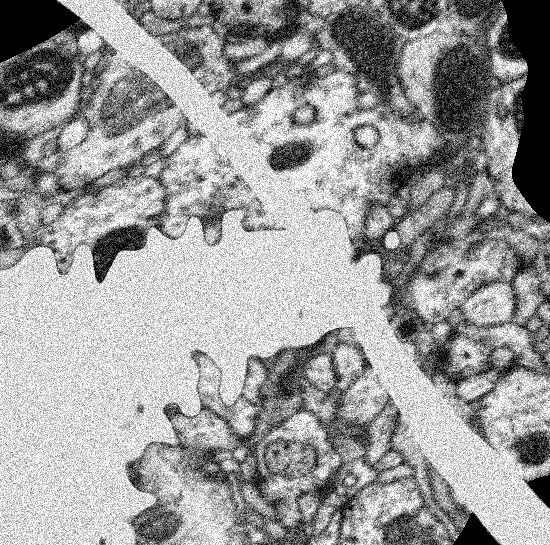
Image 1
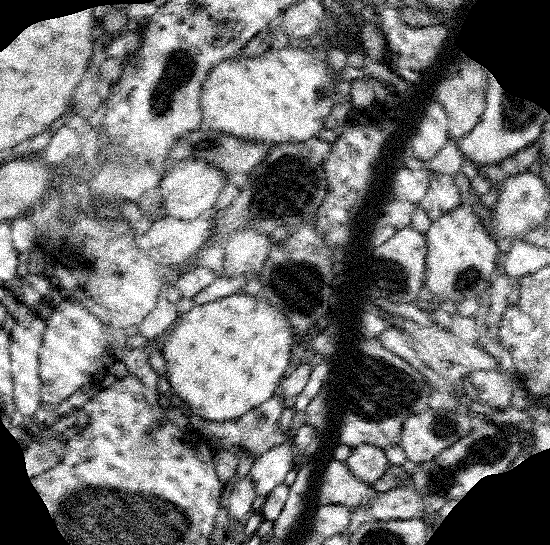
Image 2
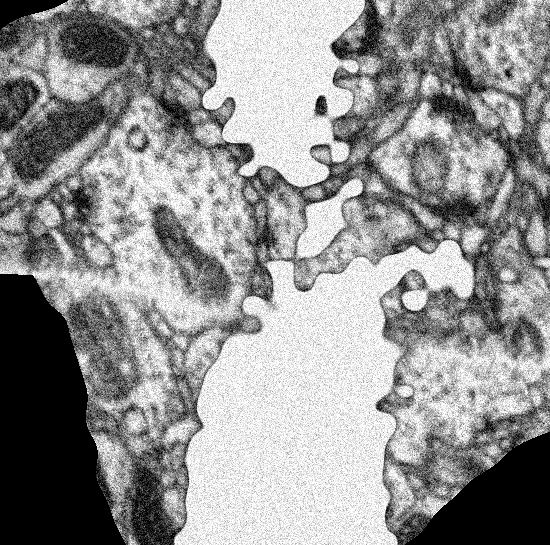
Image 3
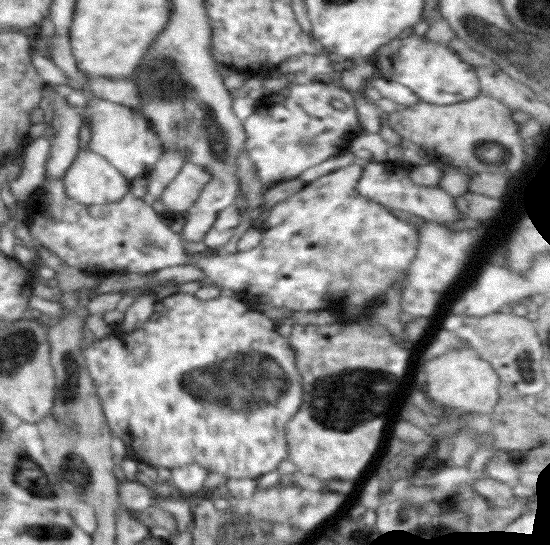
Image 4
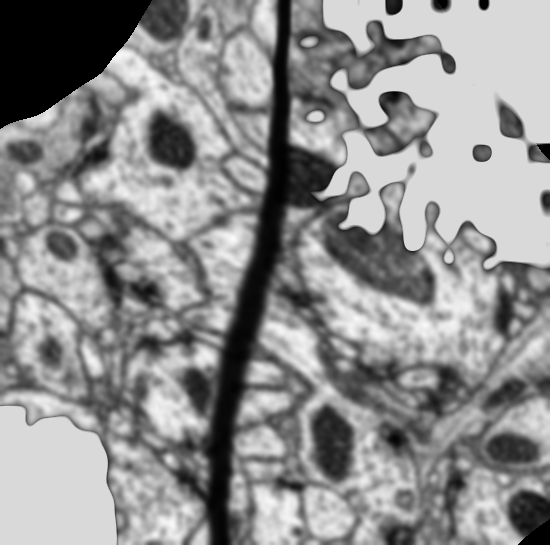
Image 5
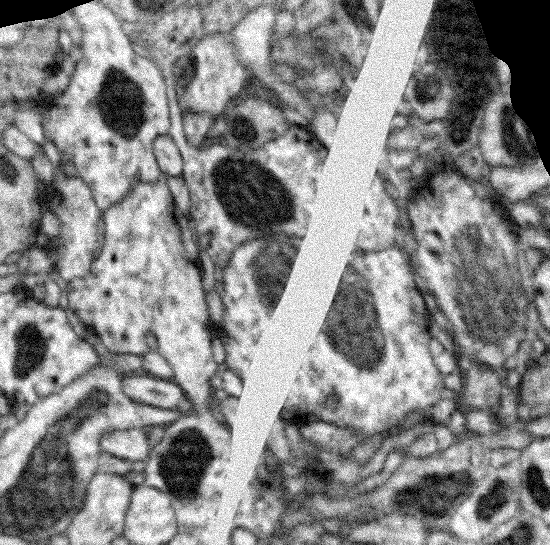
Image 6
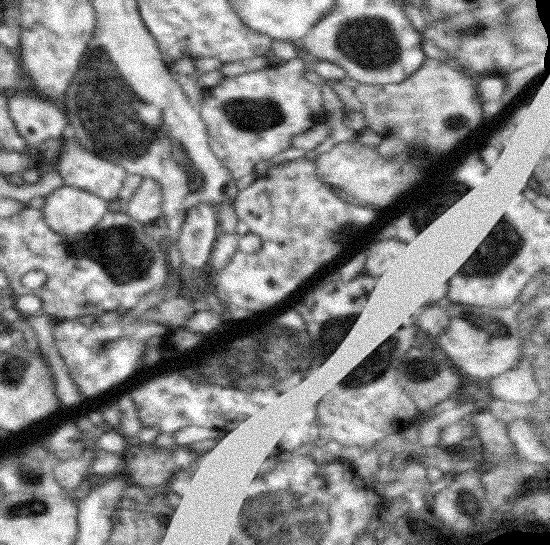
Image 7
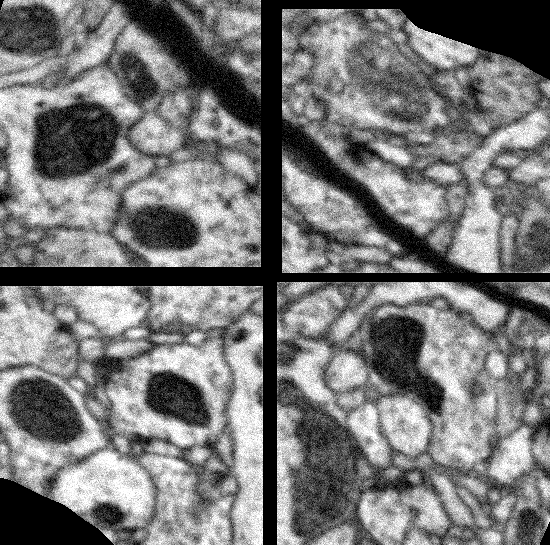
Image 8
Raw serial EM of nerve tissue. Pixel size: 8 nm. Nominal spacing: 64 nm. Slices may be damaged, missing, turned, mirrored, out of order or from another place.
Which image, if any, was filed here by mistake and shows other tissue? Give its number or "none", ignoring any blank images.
2

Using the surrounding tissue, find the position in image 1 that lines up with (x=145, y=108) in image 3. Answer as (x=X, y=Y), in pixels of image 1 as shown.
(x=399, y=146)

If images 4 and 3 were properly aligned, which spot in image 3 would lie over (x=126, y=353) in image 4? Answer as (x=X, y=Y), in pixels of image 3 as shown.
(x=157, y=148)

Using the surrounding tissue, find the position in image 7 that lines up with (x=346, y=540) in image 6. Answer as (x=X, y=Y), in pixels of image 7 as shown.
(x=33, y=357)

